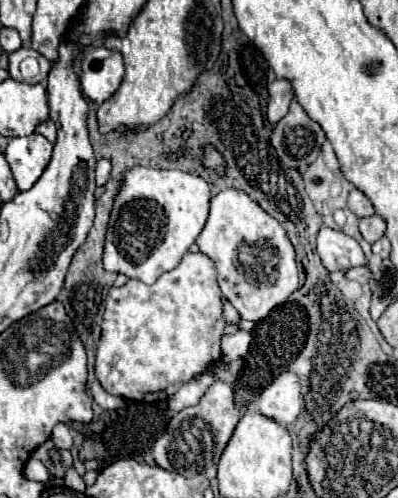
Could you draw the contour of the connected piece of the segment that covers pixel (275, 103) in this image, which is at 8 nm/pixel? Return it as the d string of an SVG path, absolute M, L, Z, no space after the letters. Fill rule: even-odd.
M274 80L268 86L268 94L270 94L270 98L268 98L268 106L266 106L266 118L274 126L280 118L286 116L288 106L294 98L294 92L286 80Z

